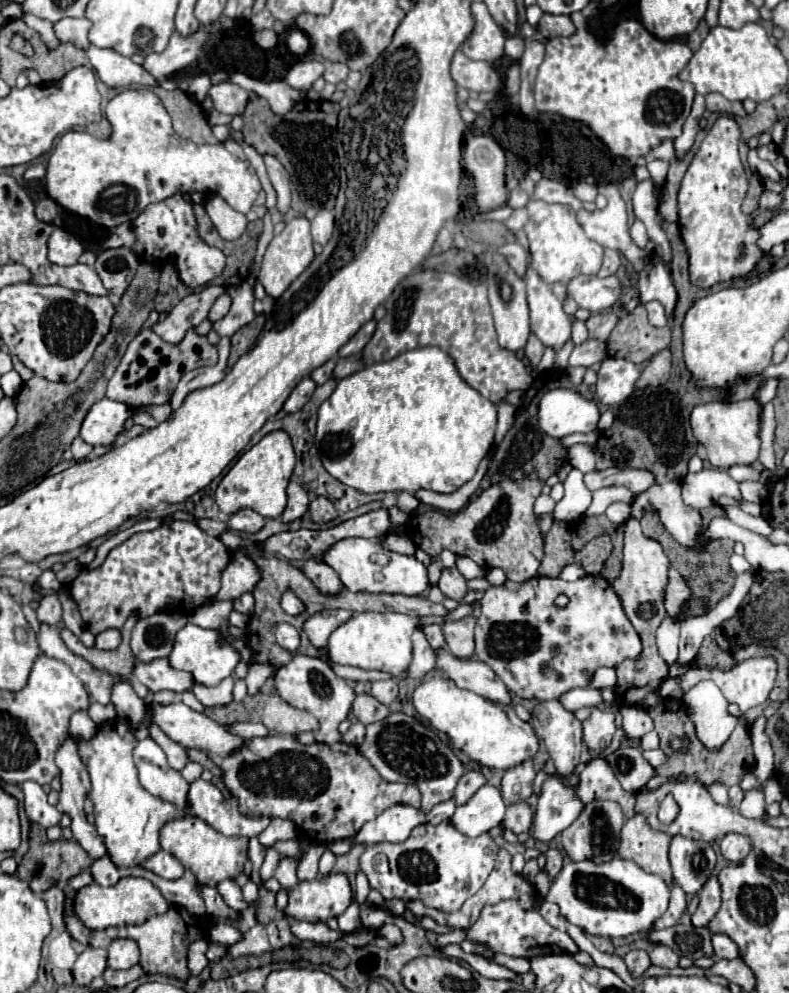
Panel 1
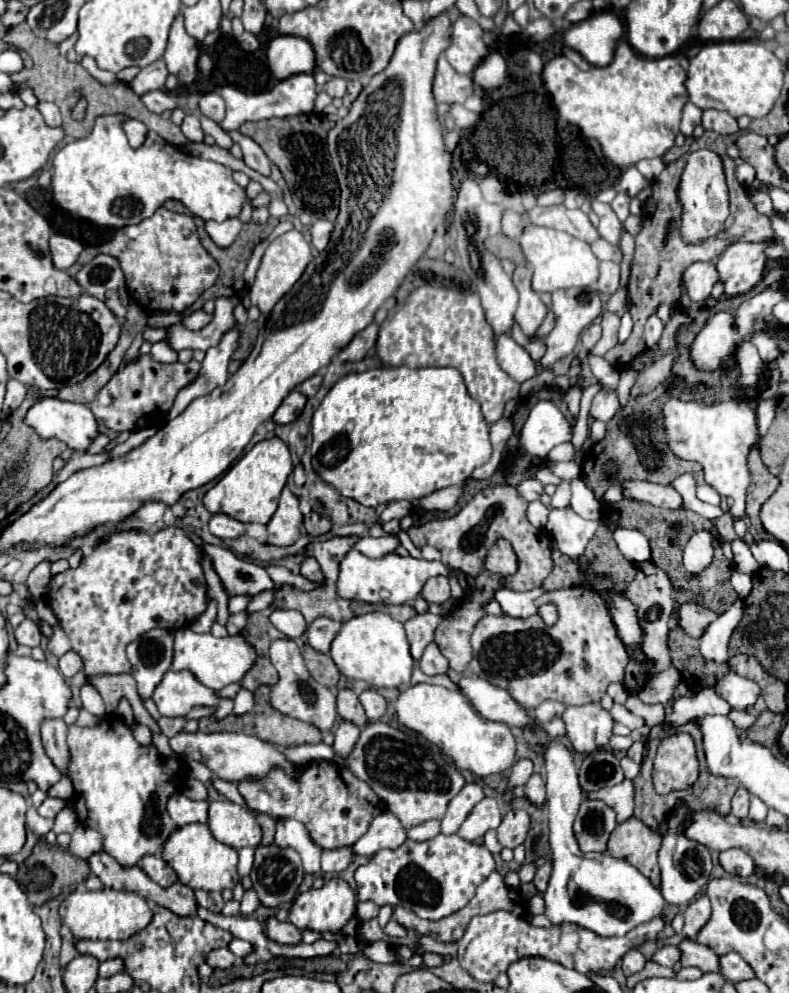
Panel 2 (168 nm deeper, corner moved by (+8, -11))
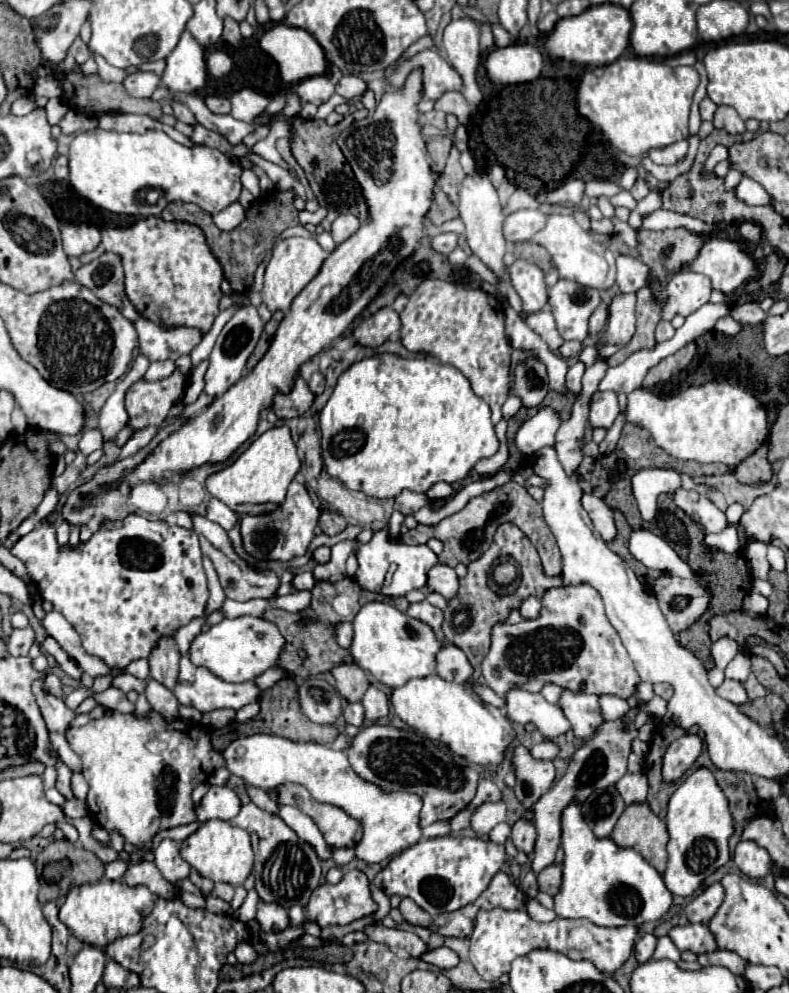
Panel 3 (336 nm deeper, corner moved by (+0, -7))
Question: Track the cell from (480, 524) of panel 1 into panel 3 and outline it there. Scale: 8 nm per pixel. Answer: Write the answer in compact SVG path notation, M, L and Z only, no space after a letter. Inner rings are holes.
M507 482L491 492L485 492L483 496L471 498L463 510L441 520L437 526L421 526L419 524L417 528L409 530L407 534L401 534L401 542L403 544L425 544L429 538L437 538L445 546L443 552L439 554L439 562L455 568L459 562L469 564L469 562L481 558L481 554L485 554L489 550L493 534L503 522L513 522L535 544L535 548L541 556L545 574L549 574L549 576L561 574L561 552L557 548L557 542L555 542L549 526L543 520L541 504L537 500L533 500L521 484L515 484L515 482Z

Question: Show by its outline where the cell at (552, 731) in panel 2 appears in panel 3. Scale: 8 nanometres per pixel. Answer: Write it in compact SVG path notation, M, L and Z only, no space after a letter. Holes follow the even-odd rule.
M513 688L505 698L507 716L517 724L533 722L545 738L557 738L571 728L563 710L557 704L545 702L541 694L527 692L523 688Z

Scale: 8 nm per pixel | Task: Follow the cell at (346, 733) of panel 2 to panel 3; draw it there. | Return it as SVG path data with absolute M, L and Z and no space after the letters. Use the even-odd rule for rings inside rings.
M347 702L347 704L345 704L345 710L343 710L343 716L345 716L345 722L347 722L347 724L355 724L355 726L359 726L359 728L361 728L363 722L365 722L361 702Z

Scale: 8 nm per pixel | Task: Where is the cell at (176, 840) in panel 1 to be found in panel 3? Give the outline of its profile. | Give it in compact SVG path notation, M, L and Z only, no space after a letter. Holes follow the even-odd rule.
M209 820L205 822L197 832L193 832L187 840L181 844L181 856L199 870L199 874L205 874L205 878L213 882L227 882L233 886L241 886L253 868L253 848L251 848L251 836L247 830L231 826L225 820Z

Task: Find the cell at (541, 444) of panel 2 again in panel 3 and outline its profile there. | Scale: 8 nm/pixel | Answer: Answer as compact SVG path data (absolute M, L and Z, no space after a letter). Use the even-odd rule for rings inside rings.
M541 408L533 418L523 422L515 436L515 446L523 454L533 454L543 446L555 444L557 428L561 426L561 420L555 410Z

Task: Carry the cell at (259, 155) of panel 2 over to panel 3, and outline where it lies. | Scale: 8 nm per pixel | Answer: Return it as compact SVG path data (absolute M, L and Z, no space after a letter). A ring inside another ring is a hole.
M169 94L169 100L177 100L183 102L197 118L197 122L201 126L205 126L207 130L213 130L217 134L221 134L231 146L241 144L243 139L253 130L251 124L245 124L241 120L235 120L231 114L213 114L209 112L209 108L205 106L205 102L195 96L195 94Z

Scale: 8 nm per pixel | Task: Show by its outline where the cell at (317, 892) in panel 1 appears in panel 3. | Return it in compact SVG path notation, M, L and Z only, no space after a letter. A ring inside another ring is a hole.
M351 870L343 876L339 884L323 884L319 886L307 904L307 918L315 920L321 928L331 926L331 924L351 924L353 920L373 916L377 910L377 904L371 898L371 888L369 880L361 870Z

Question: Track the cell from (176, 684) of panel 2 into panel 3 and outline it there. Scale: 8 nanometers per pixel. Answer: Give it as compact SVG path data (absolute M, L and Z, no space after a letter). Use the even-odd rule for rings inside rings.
M187 654L181 656L181 672L179 672L179 682L173 690L175 698L179 700L179 704L197 708L199 712L209 712L209 710L219 710L219 708L231 708L231 710L239 710L247 704L253 704L259 700L261 696L261 688L255 682L241 682L241 684L229 684L221 678L217 678L213 672L195 666Z

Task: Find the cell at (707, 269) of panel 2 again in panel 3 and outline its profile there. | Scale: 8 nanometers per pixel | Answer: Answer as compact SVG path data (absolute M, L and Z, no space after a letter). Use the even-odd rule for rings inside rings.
M675 274L665 286L653 288L653 298L661 304L661 320L673 316L689 316L709 302L709 278L701 274Z

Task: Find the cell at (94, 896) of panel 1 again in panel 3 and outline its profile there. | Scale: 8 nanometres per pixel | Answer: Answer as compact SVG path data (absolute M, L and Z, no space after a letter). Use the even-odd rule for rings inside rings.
M99 880L73 888L59 910L59 920L79 942L103 948L117 938L137 934L143 926L143 918L149 914L149 910L153 910L153 902L151 890L143 884L127 886L123 880Z

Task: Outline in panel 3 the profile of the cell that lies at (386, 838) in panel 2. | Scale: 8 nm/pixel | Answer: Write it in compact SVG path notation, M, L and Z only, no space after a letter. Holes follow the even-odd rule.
M253 734L231 742L231 746L223 752L223 758L231 774L243 778L255 788L271 790L287 782L301 784L317 802L339 806L351 818L359 820L363 838L355 846L355 856L369 864L383 862L423 838L419 826L419 812L423 806L421 798L413 792L383 790L377 784L363 780L351 768L343 750L333 750L315 742L293 742L271 734Z

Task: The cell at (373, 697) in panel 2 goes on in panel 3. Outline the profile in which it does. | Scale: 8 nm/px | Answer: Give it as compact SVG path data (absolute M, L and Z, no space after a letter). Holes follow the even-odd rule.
M369 686L369 690L361 698L361 704L365 706L365 718L367 720L383 718L389 712L389 700L387 700L387 696L381 690L377 690L375 686Z

